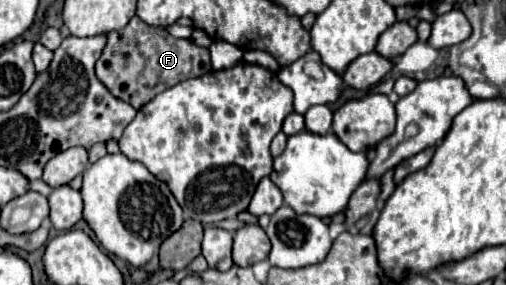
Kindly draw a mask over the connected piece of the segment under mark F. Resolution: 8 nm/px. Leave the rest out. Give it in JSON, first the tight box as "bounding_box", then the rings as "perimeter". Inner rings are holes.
{"bounding_box":[96,16,212,110],"perimeter":[[[134,16],[126,28],[106,34],[106,38],[108,44],[96,62],[96,76],[116,98],[128,102],[136,110],[162,90],[212,70],[208,48],[200,48],[192,40],[172,38],[166,28],[148,26],[138,16]]]}

